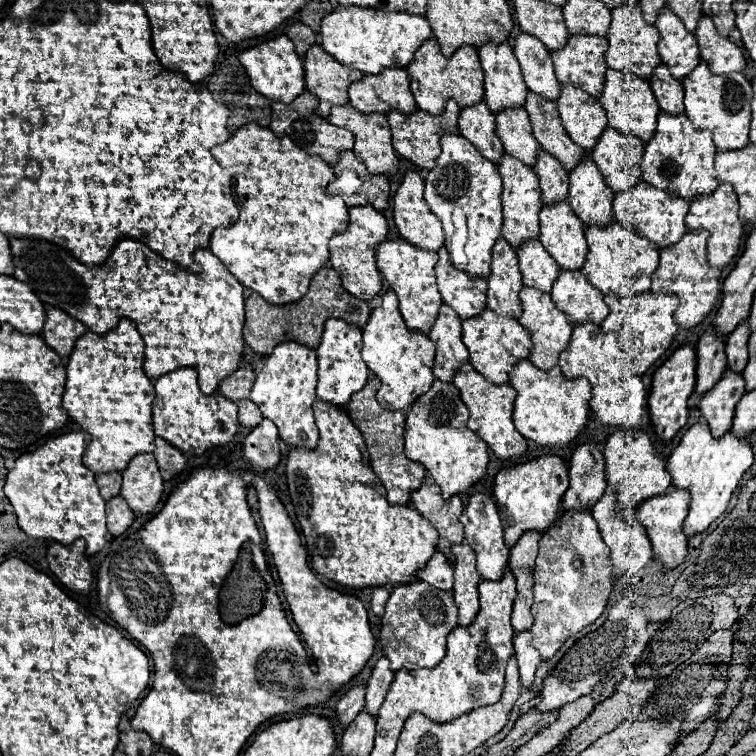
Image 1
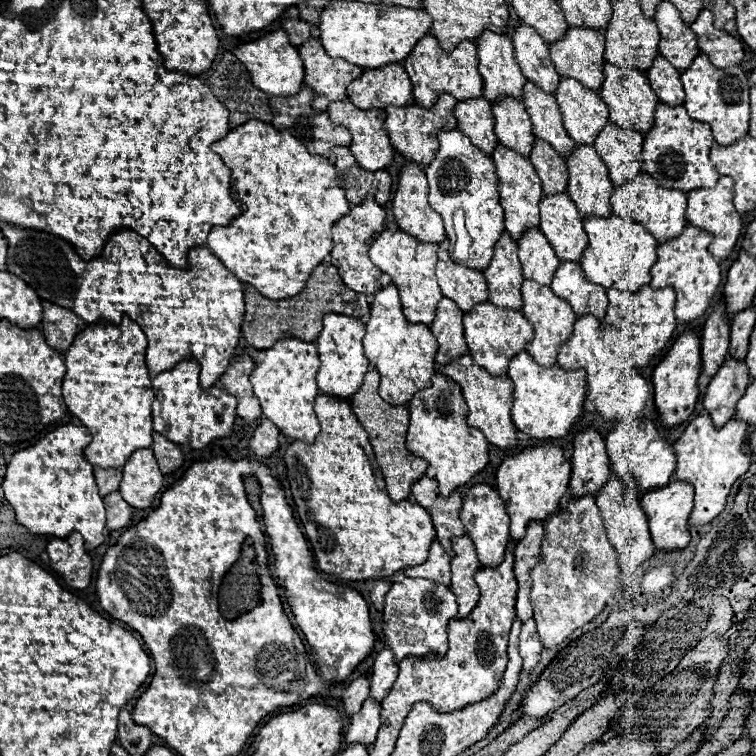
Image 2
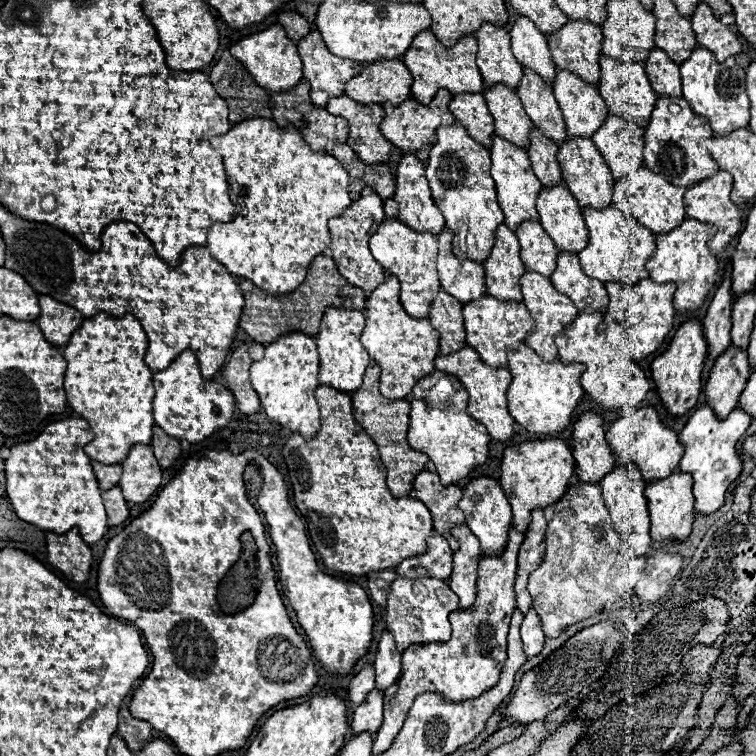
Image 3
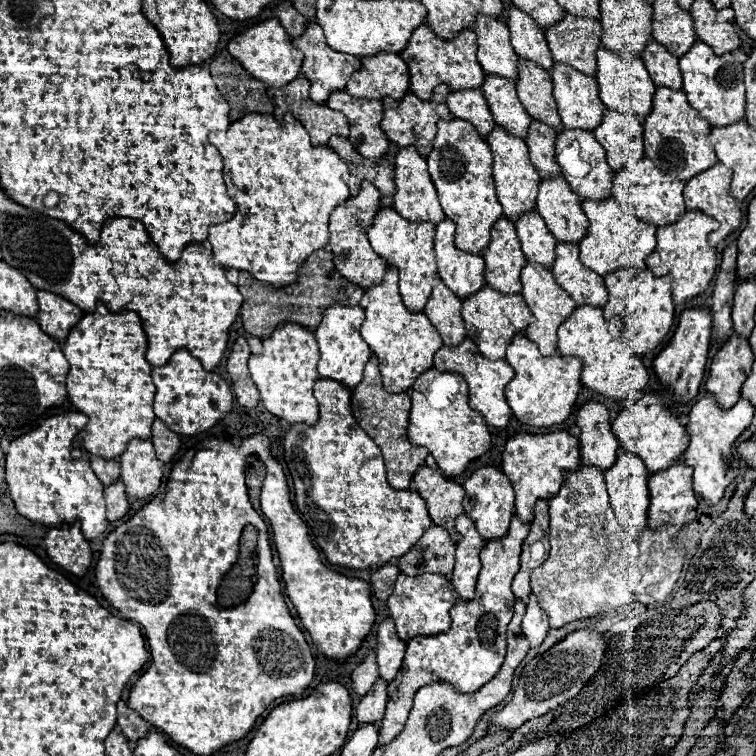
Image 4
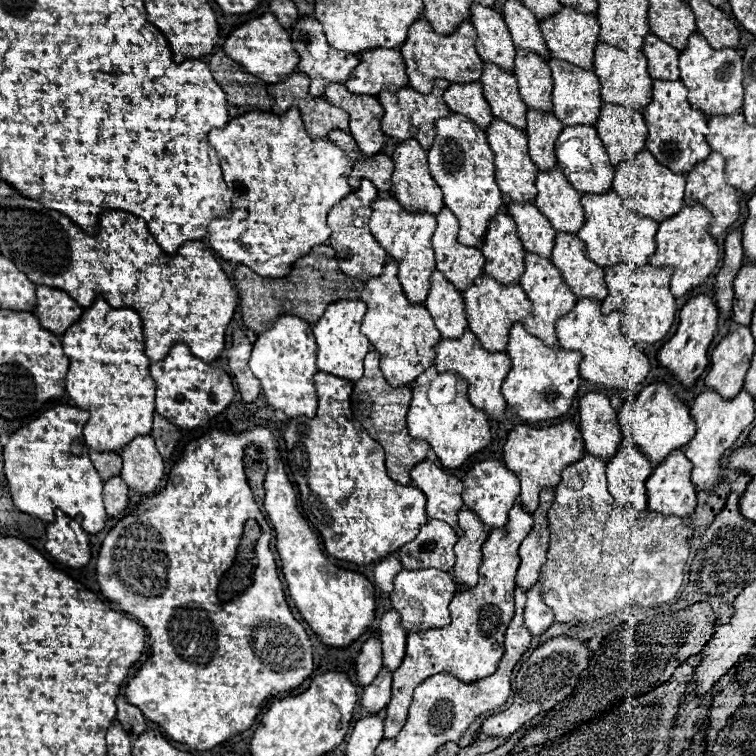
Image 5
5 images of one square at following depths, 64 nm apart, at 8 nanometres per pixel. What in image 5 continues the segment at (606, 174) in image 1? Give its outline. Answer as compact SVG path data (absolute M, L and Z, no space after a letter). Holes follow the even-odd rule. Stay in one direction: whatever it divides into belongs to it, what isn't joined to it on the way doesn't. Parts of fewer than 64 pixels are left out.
M604 104L596 122L596 132L606 146L612 166L626 162L638 150L644 150L646 124L642 114L636 110Z

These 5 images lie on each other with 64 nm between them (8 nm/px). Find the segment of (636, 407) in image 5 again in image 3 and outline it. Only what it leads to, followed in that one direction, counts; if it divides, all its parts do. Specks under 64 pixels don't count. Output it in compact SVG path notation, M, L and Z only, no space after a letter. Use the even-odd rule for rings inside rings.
M646 406L632 414L622 416L606 432L606 440L612 448L616 464L618 466L634 464L636 468L640 468L646 484L650 484L654 480L662 480L662 476L670 476L670 472L674 472L678 468L678 462L684 454L684 448L678 442L676 432L672 432L668 426L664 426L660 422L660 418L652 406Z

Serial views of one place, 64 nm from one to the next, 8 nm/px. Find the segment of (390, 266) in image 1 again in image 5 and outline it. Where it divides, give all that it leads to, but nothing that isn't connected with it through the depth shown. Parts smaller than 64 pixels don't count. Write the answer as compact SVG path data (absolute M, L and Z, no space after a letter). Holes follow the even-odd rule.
M394 196L382 200L374 200L370 218L370 232L374 240L388 252L388 258L398 262L398 280L402 284L402 290L406 298L412 304L422 304L428 296L430 288L430 276L436 270L434 262L434 250L432 250L432 234L436 228L436 218L430 214L410 214L402 210L402 206L396 202Z

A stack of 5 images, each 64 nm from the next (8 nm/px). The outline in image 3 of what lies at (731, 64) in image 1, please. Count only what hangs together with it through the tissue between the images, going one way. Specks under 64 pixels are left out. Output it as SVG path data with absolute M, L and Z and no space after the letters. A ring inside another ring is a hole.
M702 2L696 6L696 12L692 14L692 28L696 32L696 42L702 48L710 50L714 58L718 58L720 62L742 52L742 42L738 40L738 36L730 32L728 26L718 22L712 10Z

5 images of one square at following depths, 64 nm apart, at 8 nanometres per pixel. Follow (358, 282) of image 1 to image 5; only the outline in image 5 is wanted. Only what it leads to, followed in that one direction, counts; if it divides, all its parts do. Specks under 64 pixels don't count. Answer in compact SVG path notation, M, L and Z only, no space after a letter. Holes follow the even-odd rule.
M362 180L360 190L348 194L344 200L340 200L328 214L328 226L332 228L332 236L328 240L328 244L336 250L338 256L338 266L342 268L342 272L350 278L356 280L370 280L374 276L380 276L388 256L386 252L376 244L376 240L370 234L368 222L372 216L372 202L378 198L378 190L374 188L374 184L370 184L370 180Z

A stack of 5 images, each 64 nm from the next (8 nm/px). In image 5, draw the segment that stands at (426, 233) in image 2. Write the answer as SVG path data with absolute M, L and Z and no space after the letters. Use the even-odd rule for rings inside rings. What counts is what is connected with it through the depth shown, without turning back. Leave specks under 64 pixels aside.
M406 140L394 150L392 160L394 160L392 194L402 204L402 208L406 208L408 212L432 212L432 216L438 216L438 212L442 210L442 192L428 172L426 150L422 150L416 140Z

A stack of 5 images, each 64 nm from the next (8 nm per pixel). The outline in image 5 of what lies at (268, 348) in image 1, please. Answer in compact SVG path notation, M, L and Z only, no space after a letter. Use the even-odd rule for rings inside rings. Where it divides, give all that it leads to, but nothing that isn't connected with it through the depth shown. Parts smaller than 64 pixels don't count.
M324 244L312 248L306 256L302 256L294 264L290 276L286 278L270 280L270 278L256 276L246 266L238 266L234 272L234 282L240 292L240 308L242 308L244 326L254 330L256 334L266 332L276 322L276 318L284 314L294 314L308 324L316 324L318 318L324 314L324 310L330 306L330 302L338 302L342 298L360 300L362 288L364 288L360 280L348 278L340 272L334 250Z

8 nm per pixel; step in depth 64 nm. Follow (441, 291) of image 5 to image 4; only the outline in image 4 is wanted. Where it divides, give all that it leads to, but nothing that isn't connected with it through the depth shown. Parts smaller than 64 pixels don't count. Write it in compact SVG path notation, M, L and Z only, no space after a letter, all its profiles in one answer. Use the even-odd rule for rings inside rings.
M438 280L438 284L424 308L424 314L436 326L436 330L442 336L444 346L448 346L448 348L458 346L466 336L466 328L464 328L460 310L462 310L462 300L454 292L450 292L442 284L442 280Z

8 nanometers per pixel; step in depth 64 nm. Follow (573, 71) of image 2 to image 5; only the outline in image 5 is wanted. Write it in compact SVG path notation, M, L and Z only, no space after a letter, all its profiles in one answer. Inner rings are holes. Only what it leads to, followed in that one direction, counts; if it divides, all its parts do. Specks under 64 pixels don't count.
M562 8L556 16L540 22L540 28L552 58L566 60L584 70L594 70L594 48L600 34L594 14Z

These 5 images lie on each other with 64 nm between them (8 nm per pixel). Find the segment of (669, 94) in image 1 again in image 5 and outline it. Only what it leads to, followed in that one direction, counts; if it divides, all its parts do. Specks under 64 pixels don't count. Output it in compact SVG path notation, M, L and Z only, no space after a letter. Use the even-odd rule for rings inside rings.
M648 34L644 38L644 56L648 60L648 72L654 80L680 80L678 56L670 44L662 42L658 36Z

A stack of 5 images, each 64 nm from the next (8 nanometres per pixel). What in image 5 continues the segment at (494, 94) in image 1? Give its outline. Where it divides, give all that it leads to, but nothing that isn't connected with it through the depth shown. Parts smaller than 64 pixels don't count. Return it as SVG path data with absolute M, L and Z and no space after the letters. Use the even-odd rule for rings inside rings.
M474 4L470 22L478 32L476 50L482 62L494 64L504 72L514 72L516 48L512 44L512 36L502 16L492 8Z

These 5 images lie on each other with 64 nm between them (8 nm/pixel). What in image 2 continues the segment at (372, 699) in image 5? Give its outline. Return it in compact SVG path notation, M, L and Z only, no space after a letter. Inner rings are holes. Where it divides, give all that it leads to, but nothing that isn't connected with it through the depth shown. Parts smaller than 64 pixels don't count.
M366 700L362 710L352 716L344 742L346 742L346 746L350 746L350 744L370 746L376 740L378 728L380 728L380 706L372 700Z

